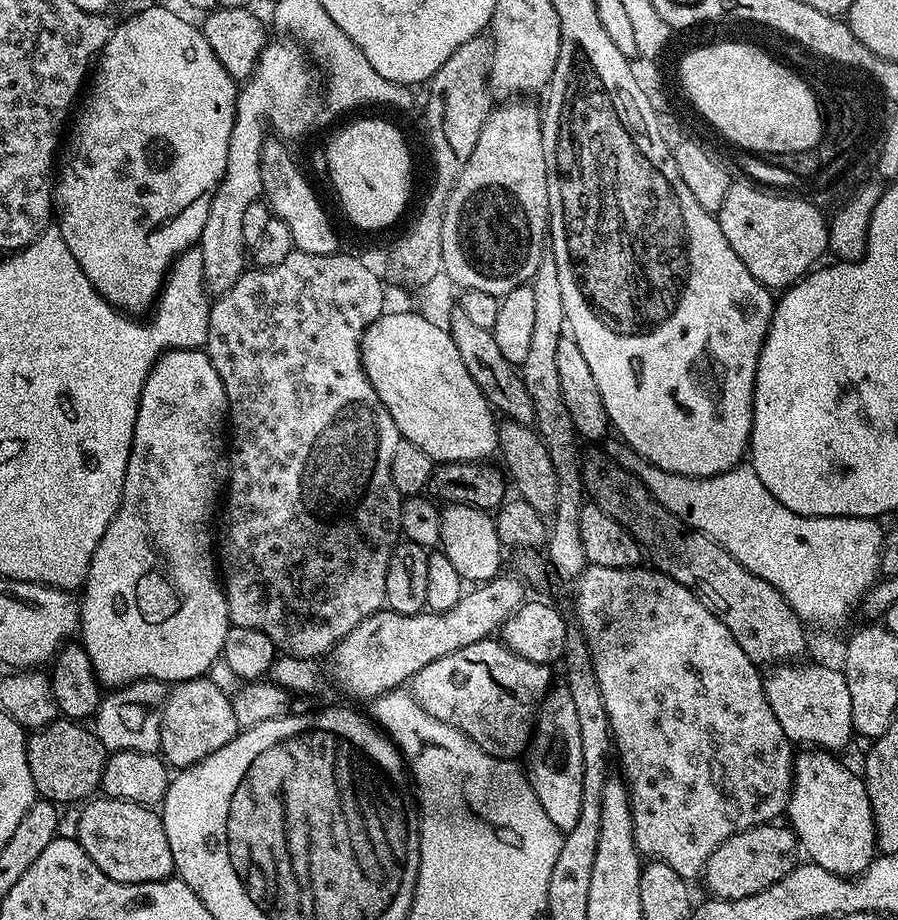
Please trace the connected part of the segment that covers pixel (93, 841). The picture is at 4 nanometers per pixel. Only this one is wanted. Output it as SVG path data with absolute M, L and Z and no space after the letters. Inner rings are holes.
M93 799L79 809L80 821L74 832L75 839L80 841L86 854L90 854L94 866L98 866L102 874L114 878L114 882L123 884L169 879L176 863L174 854L170 854L170 838L166 838L161 813L149 805L135 804L129 800L99 799Z

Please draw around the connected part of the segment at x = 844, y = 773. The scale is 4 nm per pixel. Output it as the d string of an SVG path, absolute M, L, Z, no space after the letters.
M800 750L795 753L792 765L792 793L788 799L787 823L795 833L799 847L809 861L822 870L830 870L836 876L860 875L878 855L876 847L876 823L863 779L856 776L840 760L835 760L828 750Z

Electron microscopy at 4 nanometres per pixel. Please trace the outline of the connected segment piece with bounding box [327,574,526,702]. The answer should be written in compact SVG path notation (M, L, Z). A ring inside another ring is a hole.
M498 574L473 590L465 591L454 606L445 612L425 610L418 614L398 614L391 610L375 612L370 618L358 622L346 638L333 646L328 660L332 680L348 696L371 702L377 696L397 691L407 685L422 666L430 666L434 658L446 658L454 650L474 646L474 642L489 639L501 625L525 603L525 581L519 575Z

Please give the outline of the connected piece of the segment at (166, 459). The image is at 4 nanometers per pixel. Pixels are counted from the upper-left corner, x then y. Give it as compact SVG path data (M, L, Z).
M172 348L162 353L156 365L150 370L146 382L140 391L138 414L134 422L134 434L130 446L130 458L126 462L126 478L122 486L122 498L110 526L106 526L106 534L102 534L102 542L92 555L88 577L84 579L80 605L79 639L94 668L97 680L105 689L123 688L135 680L158 680L161 682L179 682L197 680L200 676L211 673L212 665L221 659L226 642L226 634L230 627L228 619L228 600L224 596L224 585L218 575L218 556L214 551L214 517L222 500L222 489L228 474L228 457L226 455L226 417L228 399L222 386L222 378L218 378L218 370L210 362L207 351L200 348Z

